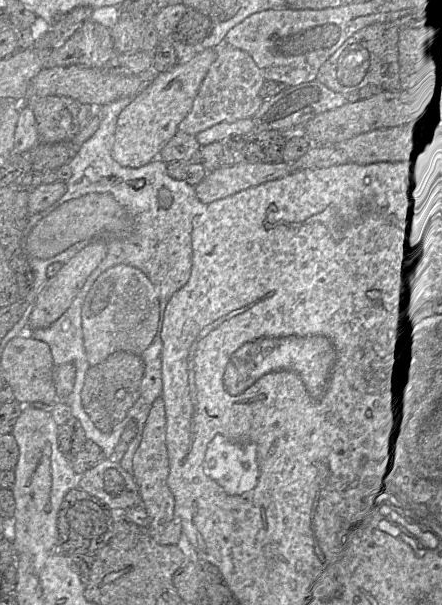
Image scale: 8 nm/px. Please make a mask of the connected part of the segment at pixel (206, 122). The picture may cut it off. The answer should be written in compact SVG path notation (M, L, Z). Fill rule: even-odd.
M229 44L214 48L217 58L203 80L192 109L179 125L179 131L197 135L222 122L253 118L264 99L260 91L266 82L251 55Z

